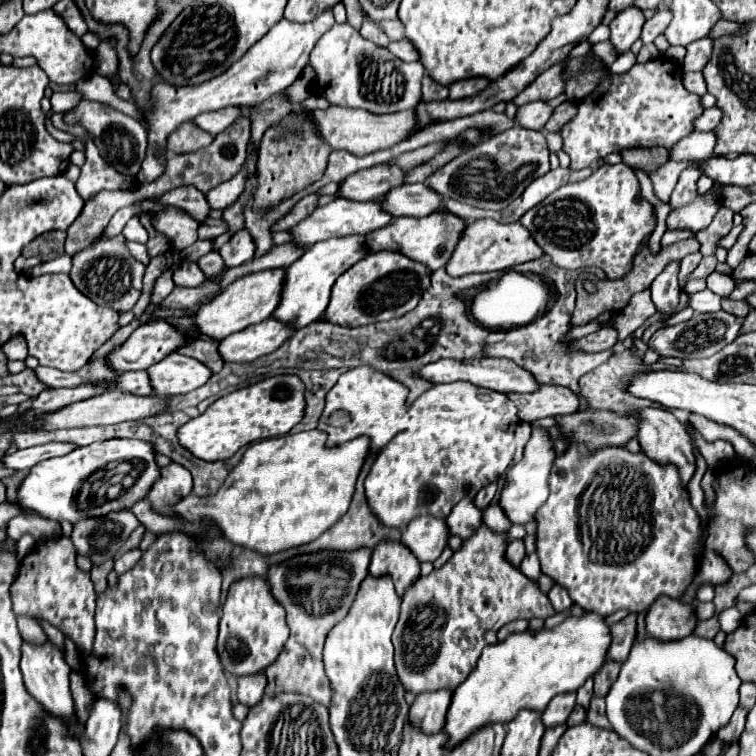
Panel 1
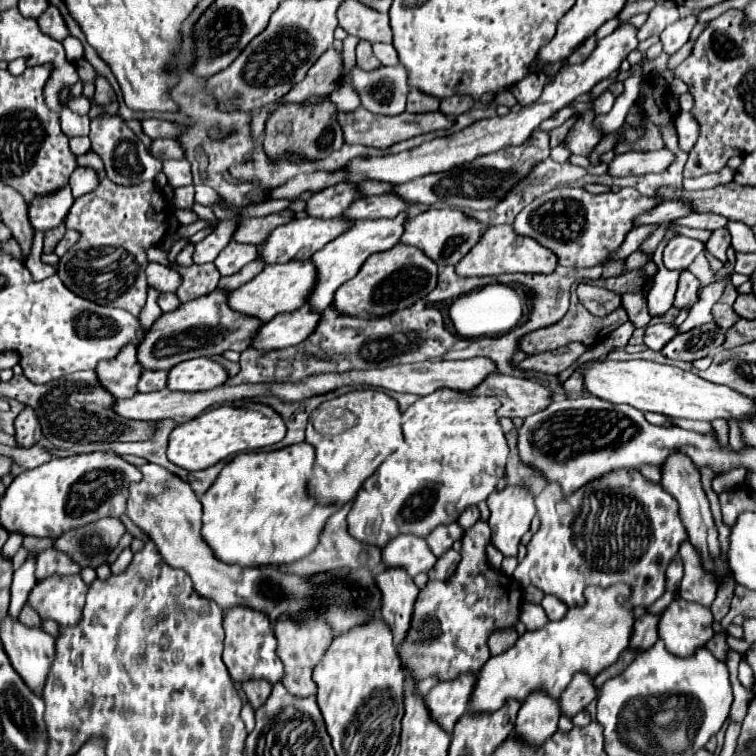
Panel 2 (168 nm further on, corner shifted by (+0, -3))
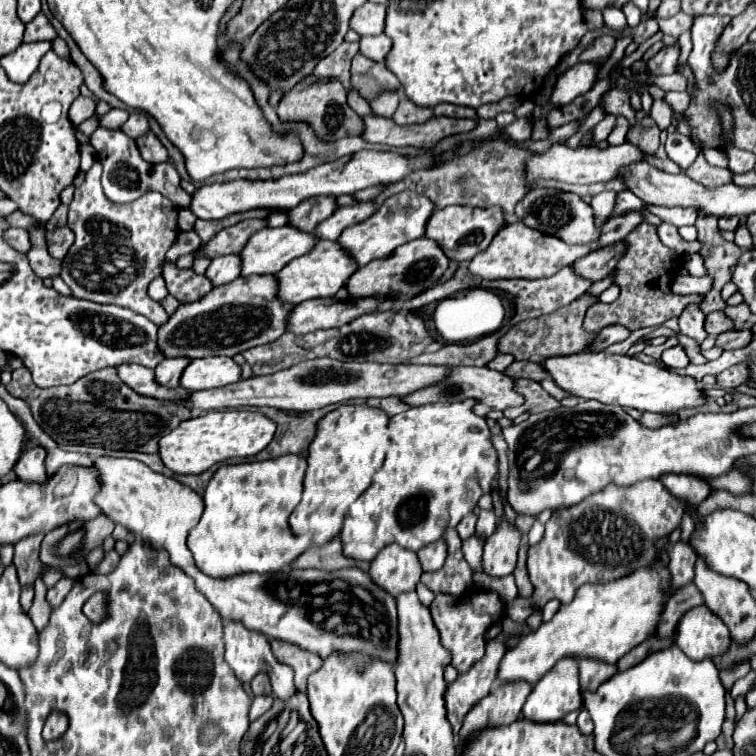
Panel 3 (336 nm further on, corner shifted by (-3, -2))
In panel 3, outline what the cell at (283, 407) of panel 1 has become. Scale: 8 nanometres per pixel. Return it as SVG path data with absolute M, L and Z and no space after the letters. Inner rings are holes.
M214 410L198 418L184 420L178 428L160 440L160 458L172 472L202 474L210 466L228 458L248 458L264 450L276 434L276 422L262 412Z

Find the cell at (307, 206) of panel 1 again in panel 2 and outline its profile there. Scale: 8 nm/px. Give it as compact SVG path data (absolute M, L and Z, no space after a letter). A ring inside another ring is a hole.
M289 209L281 211L281 213L273 213L267 217L257 217L257 219L241 219L241 223L237 225L235 233L233 233L233 241L237 243L247 243L247 245L261 245L269 233L279 227L285 225L293 219L293 213Z

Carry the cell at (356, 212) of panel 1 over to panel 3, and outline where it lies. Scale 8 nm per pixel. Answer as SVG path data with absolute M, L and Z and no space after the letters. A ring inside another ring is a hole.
M290 224L282 228L264 228L256 232L242 256L242 276L276 274L290 260L306 254L318 242L314 232L302 232Z

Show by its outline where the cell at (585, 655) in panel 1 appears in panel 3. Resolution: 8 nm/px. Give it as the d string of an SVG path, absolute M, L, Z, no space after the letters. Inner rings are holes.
M656 560L656 566L640 568L616 582L584 584L570 604L560 606L552 620L522 636L518 646L504 654L498 668L500 682L528 682L534 686L558 660L568 656L616 664L618 658L654 634L666 592L670 592L670 574L660 560Z

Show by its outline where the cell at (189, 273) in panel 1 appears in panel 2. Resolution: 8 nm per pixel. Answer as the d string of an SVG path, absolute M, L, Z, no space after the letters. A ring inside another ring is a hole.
M149 263L149 267L147 267L147 283L149 283L149 287L155 287L161 293L167 293L167 291L175 293L179 283L181 283L181 277L173 269L167 269L167 267L159 265L159 263Z

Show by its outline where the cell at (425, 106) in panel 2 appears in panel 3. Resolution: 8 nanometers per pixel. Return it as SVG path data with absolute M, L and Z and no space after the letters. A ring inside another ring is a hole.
M402 96L400 106L398 106L398 110L396 110L396 114L392 118L398 124L418 124L418 122L426 122L428 118L432 118L432 108L416 106L412 100Z

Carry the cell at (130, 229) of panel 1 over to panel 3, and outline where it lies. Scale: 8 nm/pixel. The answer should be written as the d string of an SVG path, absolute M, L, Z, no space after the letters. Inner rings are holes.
M170 260L162 262L162 276L166 280L168 292L182 304L196 302L212 290L212 282L208 282L206 276L196 274L192 268L178 268Z

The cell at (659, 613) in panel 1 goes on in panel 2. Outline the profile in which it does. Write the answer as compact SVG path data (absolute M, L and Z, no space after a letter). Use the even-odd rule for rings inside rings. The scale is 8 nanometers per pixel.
M675 599L663 611L659 637L667 643L669 653L677 657L691 657L699 647L705 647L713 635L713 615L699 603Z

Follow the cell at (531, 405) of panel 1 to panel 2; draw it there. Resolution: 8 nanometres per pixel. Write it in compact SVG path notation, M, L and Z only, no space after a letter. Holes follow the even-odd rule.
M503 373L487 375L477 387L467 391L467 395L495 395L501 401L497 415L509 419L511 417L525 419L545 409L553 397L553 393L547 387L531 379L521 379Z

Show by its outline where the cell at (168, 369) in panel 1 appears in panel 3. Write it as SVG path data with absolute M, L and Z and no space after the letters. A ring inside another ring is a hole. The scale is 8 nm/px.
M212 356L192 360L182 378L180 386L186 390L210 390L240 380L240 366L228 356Z

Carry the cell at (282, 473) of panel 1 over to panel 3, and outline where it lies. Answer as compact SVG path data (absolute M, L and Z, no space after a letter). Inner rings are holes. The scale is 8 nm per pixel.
M284 454L264 462L242 462L242 464L222 464L212 476L204 492L204 514L200 522L190 530L188 548L194 554L196 566L216 578L236 576L242 572L276 572L288 566L304 550L310 548L310 538L306 534L292 534L288 518L300 504L302 480L306 472L306 458L302 454Z

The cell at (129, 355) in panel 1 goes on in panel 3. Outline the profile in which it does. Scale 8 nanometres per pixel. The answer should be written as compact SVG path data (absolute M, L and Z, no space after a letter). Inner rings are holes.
M252 274L248 278L240 276L228 286L216 286L200 298L200 302L182 304L164 326L158 328L158 348L166 358L206 358L206 356L234 356L248 348L268 344L280 338L286 332L286 316L292 310L292 304L284 304L276 298L276 278Z

